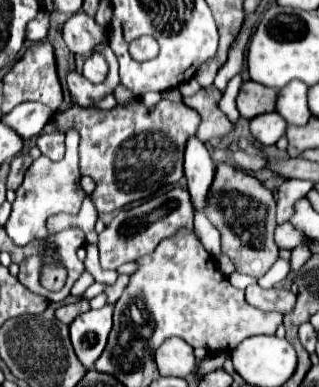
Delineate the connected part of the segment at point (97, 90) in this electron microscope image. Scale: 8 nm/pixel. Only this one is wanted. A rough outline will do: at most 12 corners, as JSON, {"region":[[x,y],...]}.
{"region":[[103,41],[94,51],[104,53],[109,73],[92,84],[72,69],[66,75],[74,103],[92,107],[120,82],[119,64]]}

